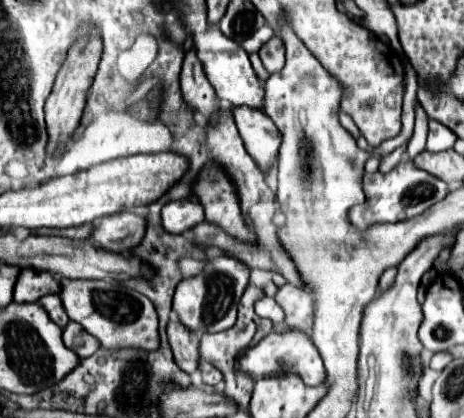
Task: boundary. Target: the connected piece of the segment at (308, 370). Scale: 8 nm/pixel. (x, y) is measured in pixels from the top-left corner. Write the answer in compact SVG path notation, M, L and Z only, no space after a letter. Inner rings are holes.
M294 329L272 331L270 335L266 335L256 347L250 347L240 357L240 367L244 373L250 373L254 379L284 373L284 371L302 375L302 381L306 385L322 385L322 379L326 379L326 371L322 367L322 357L318 355L318 349L310 343L308 333L294 331Z

